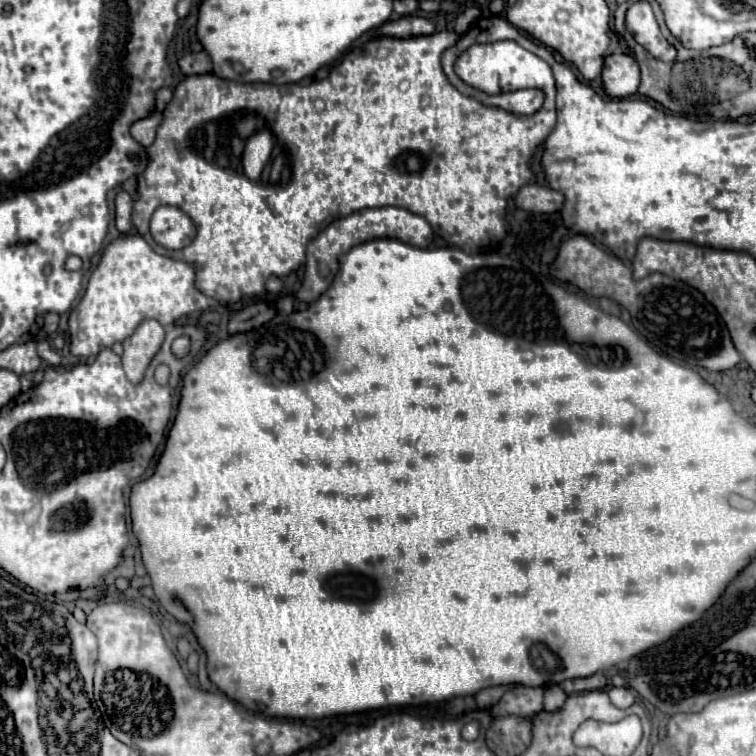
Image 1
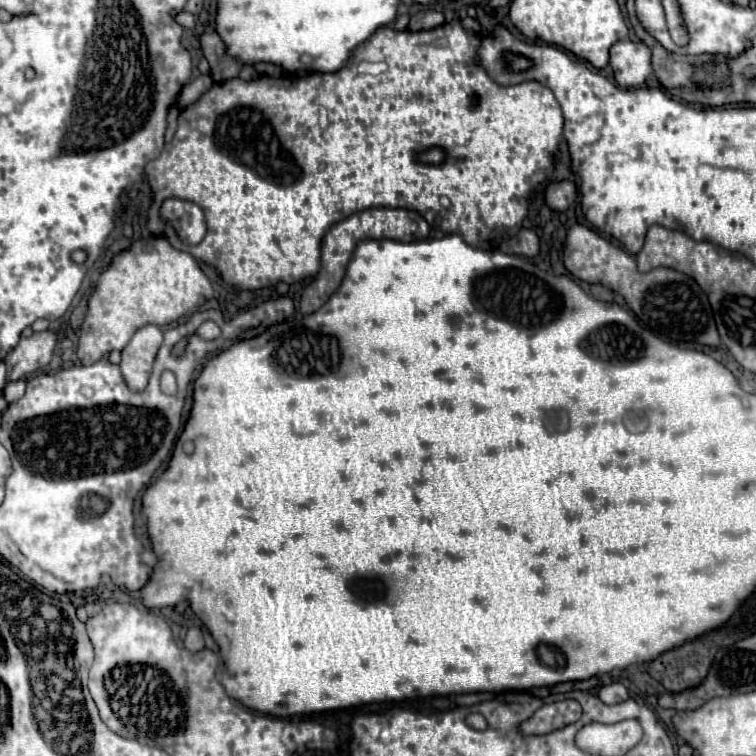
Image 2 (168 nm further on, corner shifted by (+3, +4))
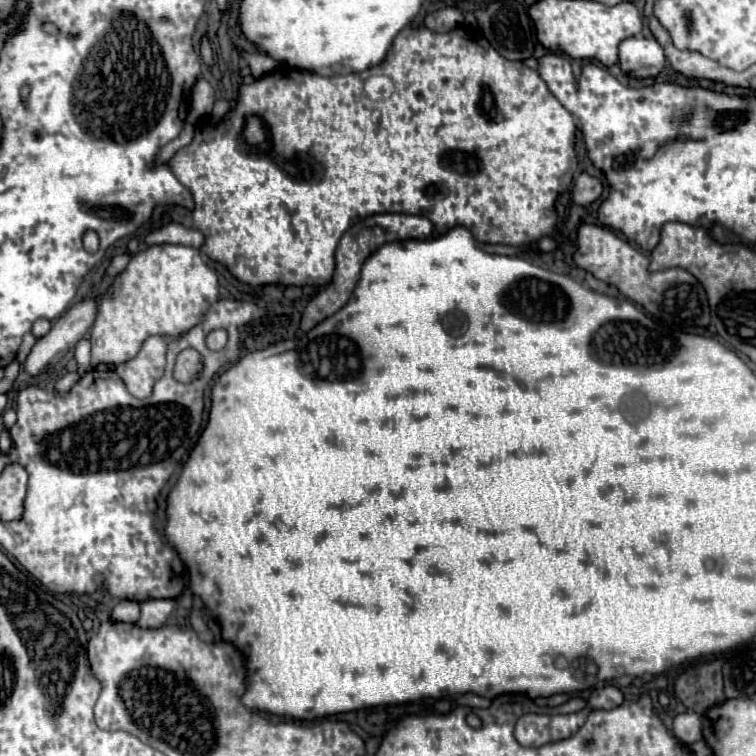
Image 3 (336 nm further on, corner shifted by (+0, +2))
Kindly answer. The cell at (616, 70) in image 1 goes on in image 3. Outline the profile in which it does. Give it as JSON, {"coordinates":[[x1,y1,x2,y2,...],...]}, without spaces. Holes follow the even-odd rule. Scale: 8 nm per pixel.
{"coordinates":[[629,37,619,45,619,65,629,77,647,79,661,73,665,55,655,39]]}

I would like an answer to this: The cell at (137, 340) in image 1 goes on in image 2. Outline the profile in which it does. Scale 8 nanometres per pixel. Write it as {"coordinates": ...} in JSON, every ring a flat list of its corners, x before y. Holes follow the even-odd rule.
{"coordinates":[[146,325,138,329,122,351,120,371,126,379,130,391,144,391,148,385,148,377,152,373,152,363,156,359,158,347,162,345,162,329,156,325]]}

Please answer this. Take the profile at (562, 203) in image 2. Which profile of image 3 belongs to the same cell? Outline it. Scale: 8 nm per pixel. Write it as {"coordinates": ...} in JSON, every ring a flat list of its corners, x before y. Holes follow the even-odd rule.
{"coordinates":[[581,173,577,177,577,183,573,185,573,191,571,191,571,199,573,203,577,205,589,205,593,203,595,199,599,199,599,195,603,193,603,185,599,179,587,175,587,173]]}

